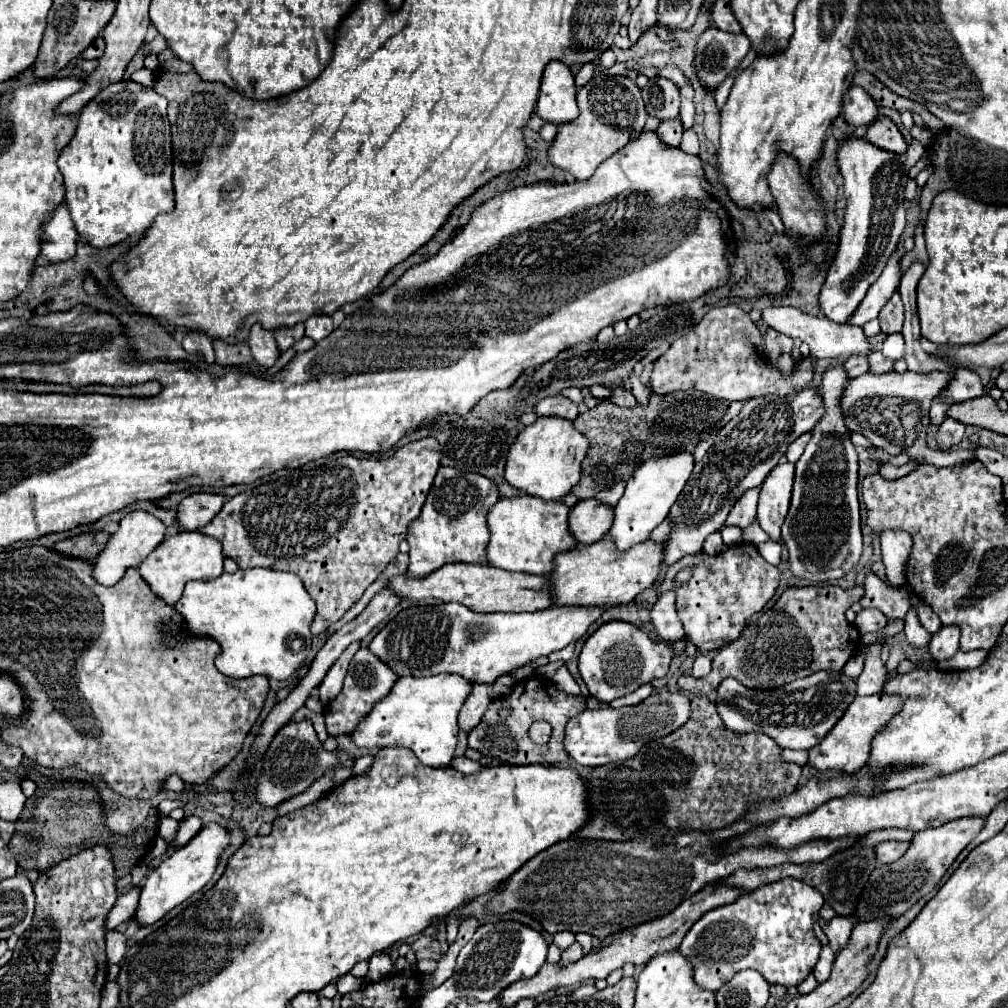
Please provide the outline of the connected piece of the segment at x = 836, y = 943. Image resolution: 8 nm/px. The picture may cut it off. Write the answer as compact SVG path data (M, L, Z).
M834 916L826 926L824 926L824 932L828 936L828 944L832 946L834 952L840 952L844 948L844 944L848 942L850 938L850 932L852 932L852 922L850 918L844 918L844 916Z

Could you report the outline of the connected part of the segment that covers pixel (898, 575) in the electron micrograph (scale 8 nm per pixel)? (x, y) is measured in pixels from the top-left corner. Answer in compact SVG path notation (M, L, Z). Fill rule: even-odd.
M884 532L882 534L882 562L886 566L886 582L890 586L904 584L904 564L910 552L910 534Z

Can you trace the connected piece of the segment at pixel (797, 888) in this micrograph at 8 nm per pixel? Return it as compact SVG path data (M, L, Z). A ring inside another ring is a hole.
M782 878L780 882L764 884L764 886L756 888L756 890L752 890L750 894L738 896L732 904L724 904L724 906L718 906L718 908L706 912L688 930L688 934L682 940L678 950L690 962L692 978L694 978L696 986L700 986L704 990L716 992L736 972L746 970L746 968L758 970L770 984L782 984L786 988L798 986L812 972L812 968L814 968L814 964L818 960L820 948L822 948L822 944L818 942L818 938L814 936L814 930L812 930L814 914L820 910L822 904L824 904L824 898L816 888L804 884L804 882L800 882L796 878Z

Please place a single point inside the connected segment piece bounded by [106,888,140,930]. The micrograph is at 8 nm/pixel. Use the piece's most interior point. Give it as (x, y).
(126, 906)

